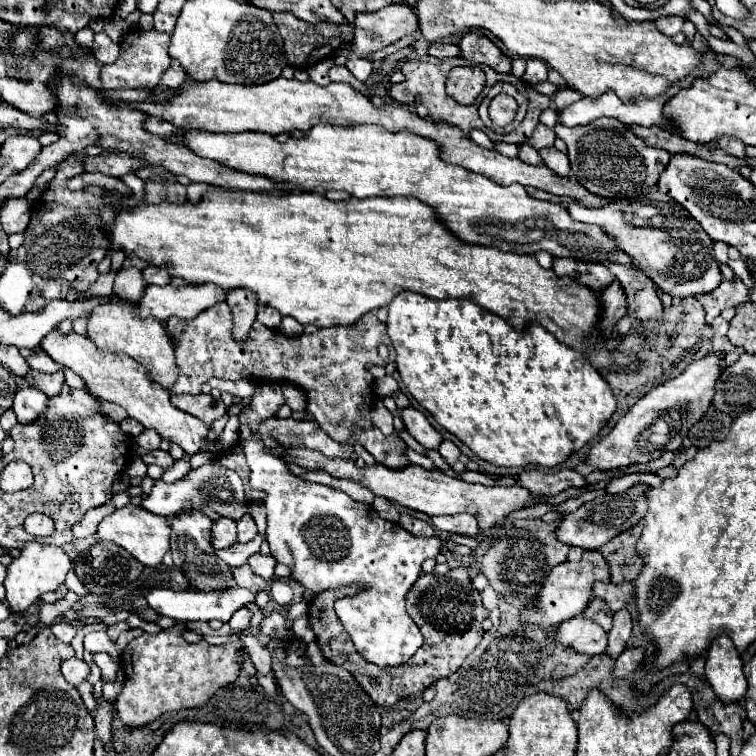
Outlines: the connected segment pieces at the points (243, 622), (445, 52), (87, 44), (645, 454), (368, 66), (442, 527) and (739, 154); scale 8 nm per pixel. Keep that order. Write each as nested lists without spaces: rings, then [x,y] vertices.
[[[243,607],[237,613],[233,613],[233,617],[229,621],[229,627],[233,629],[233,633],[241,633],[243,629],[249,627],[249,619],[251,619],[251,613],[249,613],[249,609]]]
[[[431,43],[427,53],[433,57],[457,57],[461,51],[453,43]]]
[[[89,26],[75,33],[75,41],[77,41],[77,43],[83,47],[83,49],[89,50],[93,45],[93,40],[94,32]]]
[[[709,355],[705,359],[693,361],[679,377],[665,381],[663,385],[657,385],[653,391],[649,391],[645,397],[641,397],[629,409],[627,415],[623,415],[617,421],[617,425],[609,431],[609,435],[605,435],[601,441],[593,443],[591,451],[585,457],[585,463],[597,471],[615,471],[615,469],[625,469],[627,465],[633,465],[633,463],[649,463],[651,459],[659,459],[667,451],[677,451],[681,447],[683,439],[687,437],[687,431],[707,413],[709,403],[715,393],[715,379],[721,373],[721,365],[723,365],[721,355]]]
[[[347,55],[347,63],[345,67],[359,79],[359,81],[367,81],[367,77],[373,73],[373,63],[367,59],[359,59],[355,55]]]
[[[461,513],[461,515],[439,515],[439,517],[431,517],[433,527],[437,527],[439,531],[445,533],[457,533],[457,535],[477,535],[479,527],[477,527],[477,519],[469,513]]]
[[[719,137],[715,143],[713,143],[715,147],[719,145],[727,155],[733,155],[733,157],[737,157],[737,159],[745,159],[747,155],[745,155],[745,145],[743,145],[743,141],[737,141],[735,137],[731,139],[731,137]]]

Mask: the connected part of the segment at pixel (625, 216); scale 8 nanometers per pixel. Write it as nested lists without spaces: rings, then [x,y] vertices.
[[[651,189],[641,199],[621,199],[611,201],[603,207],[589,209],[581,203],[567,205],[569,215],[583,223],[601,225],[609,235],[619,239],[619,249],[629,253],[637,267],[655,281],[671,297],[693,297],[699,293],[713,291],[721,281],[719,263],[713,257],[713,239],[685,215],[685,209],[671,201],[671,197],[661,195],[657,189]]]

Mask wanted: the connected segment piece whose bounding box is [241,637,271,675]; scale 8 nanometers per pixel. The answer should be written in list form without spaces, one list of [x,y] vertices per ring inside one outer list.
[[[243,637],[241,641],[243,641],[245,649],[249,651],[249,657],[257,669],[257,675],[271,673],[271,655],[269,655],[267,647],[261,647],[255,637]]]

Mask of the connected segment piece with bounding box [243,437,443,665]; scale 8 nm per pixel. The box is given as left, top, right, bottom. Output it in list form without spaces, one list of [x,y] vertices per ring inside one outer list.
[[[257,437],[243,441],[243,451],[247,465],[251,469],[249,485],[257,491],[265,491],[265,509],[267,509],[267,543],[271,555],[291,567],[291,579],[297,581],[305,591],[317,595],[317,591],[345,589],[349,585],[359,585],[357,593],[345,595],[335,601],[335,613],[343,627],[347,629],[357,651],[375,665],[401,665],[405,663],[421,645],[423,635],[415,621],[405,611],[405,595],[411,585],[421,575],[421,563],[427,557],[437,557],[443,551],[441,537],[415,537],[409,531],[397,527],[391,521],[381,519],[371,505],[353,501],[347,493],[337,491],[327,485],[303,481],[289,471],[289,465],[279,457],[273,457],[265,443]]]

